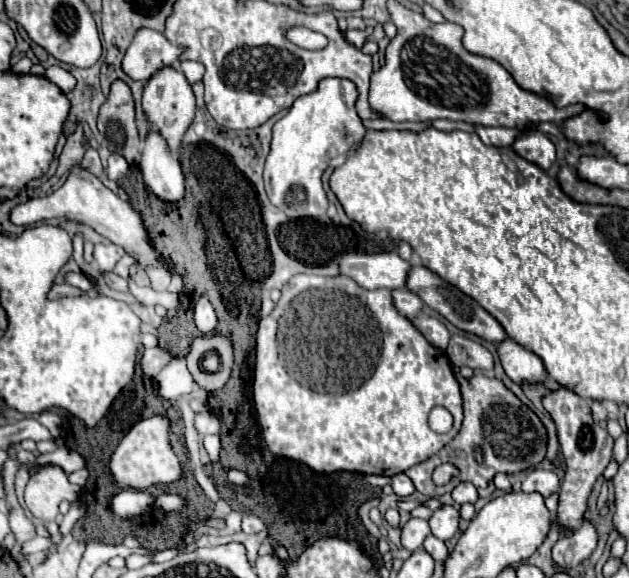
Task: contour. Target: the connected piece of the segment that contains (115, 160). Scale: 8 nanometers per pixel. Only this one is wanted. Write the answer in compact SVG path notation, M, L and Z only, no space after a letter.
M112 154L110 158L108 158L108 166L106 166L106 176L110 178L110 180L118 180L118 178L122 178L124 174L126 174L126 170L128 170L128 164L126 164L126 160L120 156L120 154Z

